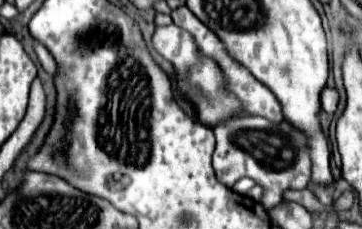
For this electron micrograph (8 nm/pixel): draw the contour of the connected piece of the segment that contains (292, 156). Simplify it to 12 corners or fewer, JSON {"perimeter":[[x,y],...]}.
{"perimeter":[[232,117],[214,127],[214,171],[250,177],[266,207],[304,189],[310,157],[282,121]]}

